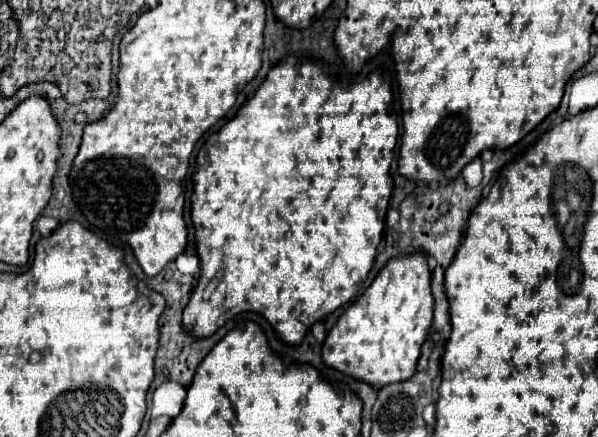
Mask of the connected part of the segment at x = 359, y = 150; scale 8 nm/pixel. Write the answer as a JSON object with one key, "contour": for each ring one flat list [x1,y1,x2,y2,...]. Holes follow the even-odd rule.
{"contour":[[288,56,288,60,282,60,268,72,262,86,238,110,238,114,204,142,202,152,198,154,198,160,196,160,194,192,190,198,192,200,192,222,196,230,194,234,196,254,200,258,200,276,190,296,190,302,186,304,182,312,180,324,184,324,182,326,184,332,188,332,192,338,208,338,236,314,258,312,272,324,274,332,278,334,282,342,298,346,304,334,312,328,312,324,316,324,318,320,324,320,328,314,332,314,336,308,350,302,358,294,376,258,376,250,382,240,384,220,386,220,386,212,388,212,388,204,390,204,390,196,394,188,394,182,390,178,390,164,394,160,394,146,398,140,398,122,396,122,394,112,390,110,390,102,392,102,390,82,378,72,370,74,368,78,360,78,358,82,350,86,344,86,338,78,328,78,326,74,318,72,318,66,314,62],[216,276,220,276,220,282,216,290,212,292,210,300,204,302,202,292,208,286,208,282]]}

